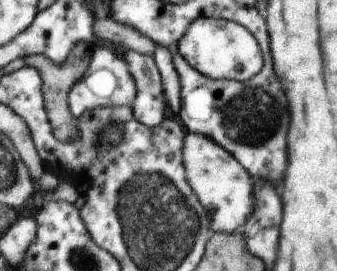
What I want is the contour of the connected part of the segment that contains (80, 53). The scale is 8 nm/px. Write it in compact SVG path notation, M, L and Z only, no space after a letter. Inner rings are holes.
M76 44L72 48L72 54L62 62L62 64L56 64L52 62L50 58L46 56L28 56L24 58L26 66L28 68L36 68L40 72L40 78L42 78L42 98L44 98L44 110L46 110L46 116L48 116L48 122L52 126L52 134L58 142L62 144L70 144L70 140L76 136L76 122L68 110L68 92L70 88L84 76L88 64L90 64L90 58L94 54L94 46L92 44Z

